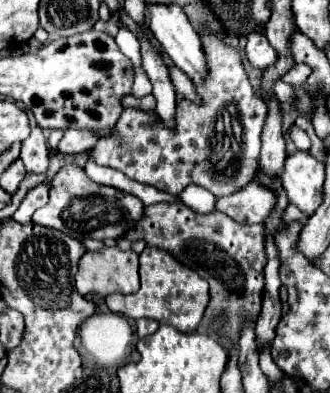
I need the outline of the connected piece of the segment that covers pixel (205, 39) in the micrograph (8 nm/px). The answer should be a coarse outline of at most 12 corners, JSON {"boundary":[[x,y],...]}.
{"boundary":[[199,33],[201,103],[127,107],[91,157],[179,195],[255,181],[267,103]]}

